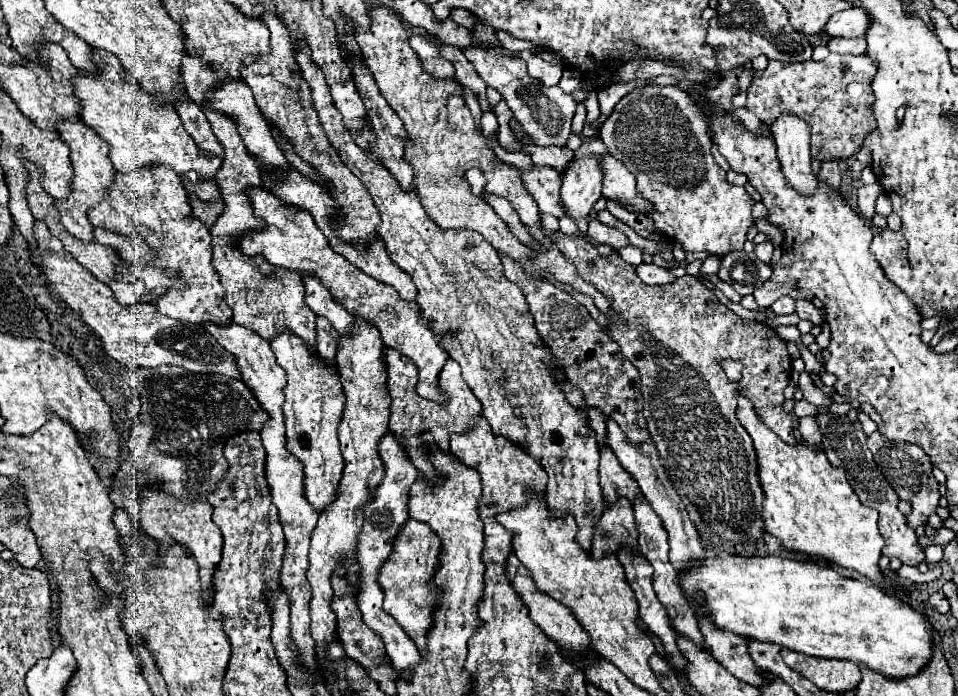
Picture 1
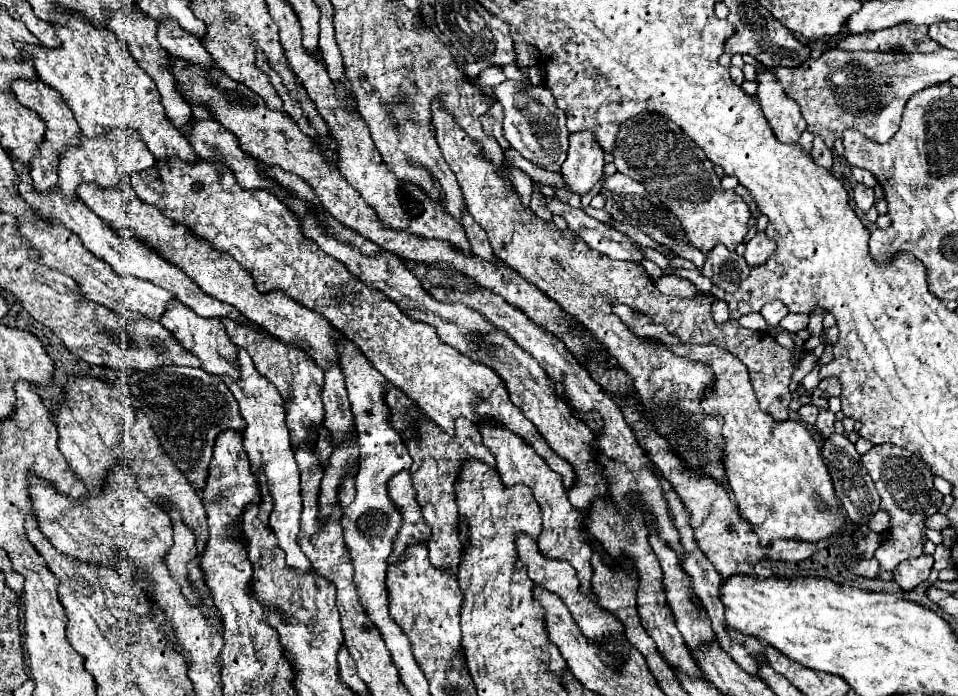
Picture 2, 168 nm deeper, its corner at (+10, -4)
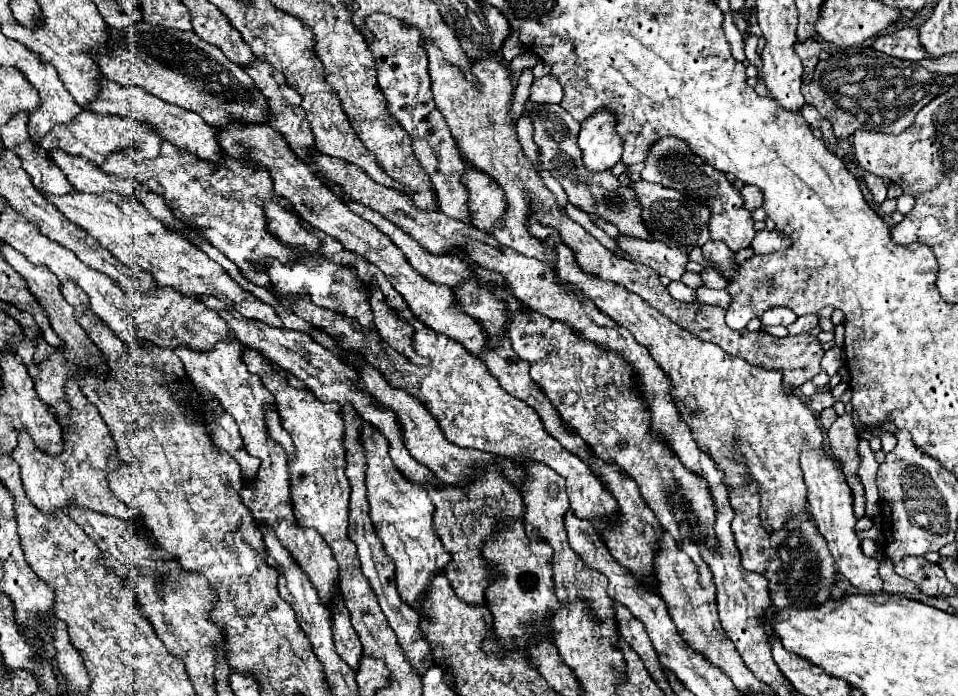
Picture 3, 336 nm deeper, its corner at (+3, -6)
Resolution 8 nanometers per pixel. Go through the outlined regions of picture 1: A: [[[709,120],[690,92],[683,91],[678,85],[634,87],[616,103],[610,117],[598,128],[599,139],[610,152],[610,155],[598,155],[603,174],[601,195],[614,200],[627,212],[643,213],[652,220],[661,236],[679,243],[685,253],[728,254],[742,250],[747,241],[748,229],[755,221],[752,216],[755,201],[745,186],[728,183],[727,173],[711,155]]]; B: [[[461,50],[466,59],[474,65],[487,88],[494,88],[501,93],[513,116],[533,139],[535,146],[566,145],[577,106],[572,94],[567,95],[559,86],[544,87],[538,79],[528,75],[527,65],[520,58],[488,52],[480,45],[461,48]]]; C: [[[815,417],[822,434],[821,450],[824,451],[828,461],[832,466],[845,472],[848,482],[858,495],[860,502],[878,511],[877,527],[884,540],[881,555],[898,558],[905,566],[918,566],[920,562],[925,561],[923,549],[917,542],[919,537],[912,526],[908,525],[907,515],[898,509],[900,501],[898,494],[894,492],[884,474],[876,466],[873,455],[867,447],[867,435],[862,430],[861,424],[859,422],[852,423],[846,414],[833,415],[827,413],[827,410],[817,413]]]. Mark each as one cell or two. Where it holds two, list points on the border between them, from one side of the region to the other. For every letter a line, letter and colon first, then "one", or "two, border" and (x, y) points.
A: two, border (610, 155), (619, 160), (633, 174), (636, 192), (650, 205), (649, 209), (642, 212)
B: one
C: one

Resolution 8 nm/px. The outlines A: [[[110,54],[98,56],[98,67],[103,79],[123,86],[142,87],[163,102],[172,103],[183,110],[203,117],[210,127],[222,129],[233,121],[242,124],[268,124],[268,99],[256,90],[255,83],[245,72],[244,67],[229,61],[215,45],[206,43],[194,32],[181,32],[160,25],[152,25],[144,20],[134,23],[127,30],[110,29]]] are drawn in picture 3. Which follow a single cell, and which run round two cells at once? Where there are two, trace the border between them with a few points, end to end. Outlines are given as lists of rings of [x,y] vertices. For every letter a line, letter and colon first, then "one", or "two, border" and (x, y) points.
A: one

